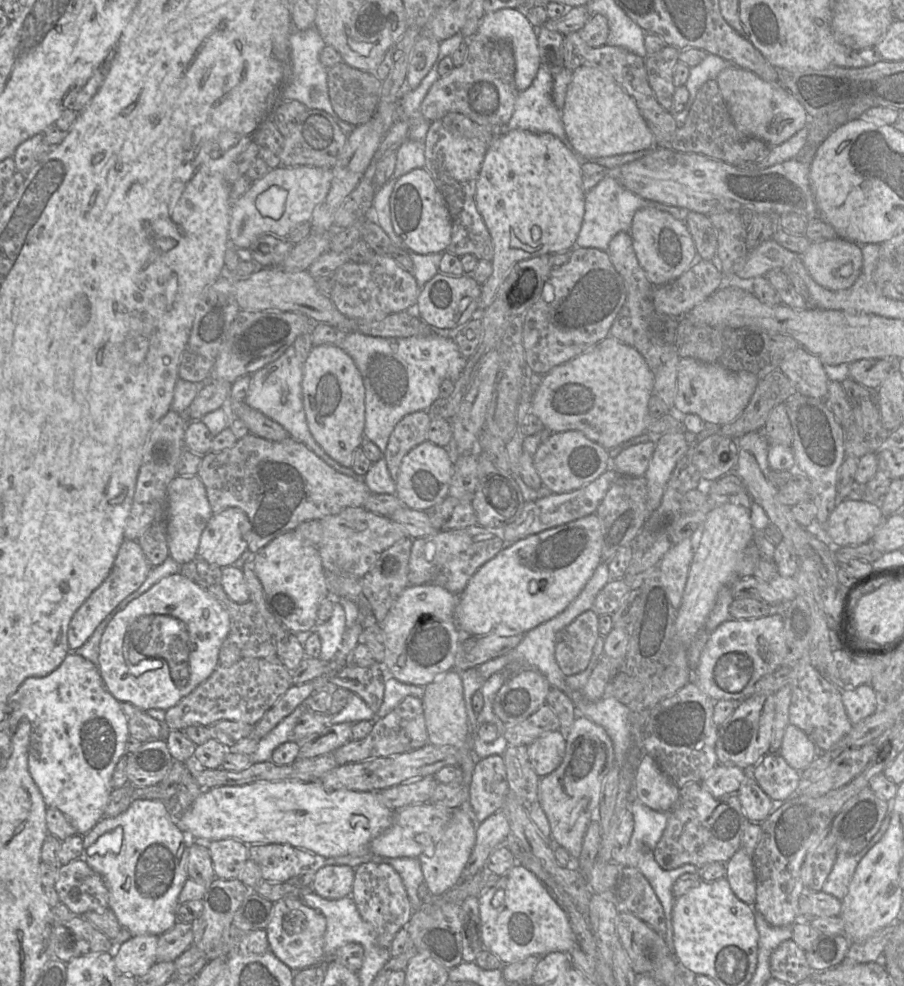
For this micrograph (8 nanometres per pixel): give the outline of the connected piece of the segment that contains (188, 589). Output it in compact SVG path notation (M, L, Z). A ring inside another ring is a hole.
M179 572L154 584L109 622L100 642L99 671L106 688L119 702L128 702L143 711L168 710L219 666L219 651L229 631L230 618L226 609Z

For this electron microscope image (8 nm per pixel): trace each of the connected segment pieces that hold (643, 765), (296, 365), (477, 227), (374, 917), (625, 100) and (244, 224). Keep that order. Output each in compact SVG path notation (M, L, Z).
M650 755L640 757L633 781L633 794L639 802L654 811L669 812L679 798L679 789Z
M293 345L276 360L257 370L251 375L251 383L245 403L262 412L267 417L283 426L290 437L307 445L317 456L340 473L356 480L364 481L364 476L356 474L350 467L345 467L332 459L313 438L306 420L302 398L303 363L296 355Z
M441 121L430 123L425 139L425 169L443 196L451 217L451 241L445 252L461 257L472 254L478 260L491 261L494 246L475 201L476 182L487 145L477 138L457 136L446 130Z
M366 862L354 869L351 897L362 919L371 924L380 947L390 948L395 935L406 928L413 910L400 875L388 863Z
M577 68L568 86L561 111L562 123L571 149L584 160L645 150L654 146L654 135L635 100L599 68Z
M312 166L270 169L237 200L233 200L229 225L230 245L249 248L264 234L287 237L301 223L309 222L315 207L327 196L333 178L332 170Z

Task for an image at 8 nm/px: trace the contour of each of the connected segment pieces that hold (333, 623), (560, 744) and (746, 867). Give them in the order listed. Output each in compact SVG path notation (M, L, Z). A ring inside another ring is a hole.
M334 601L331 617L325 622L318 622L313 628L311 628L312 632L316 631L320 637L320 659L329 661L333 657L340 648L345 629L345 610L339 602Z
M559 731L548 732L527 745L530 764L539 777L545 777L561 764L566 749L565 736Z
M739 848L725 864L725 877L734 895L753 906L756 899L756 879L752 854Z

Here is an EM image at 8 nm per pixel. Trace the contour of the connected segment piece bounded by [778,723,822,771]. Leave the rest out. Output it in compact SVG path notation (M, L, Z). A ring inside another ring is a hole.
M790 723L785 729L778 752L797 771L806 768L822 753L801 729Z

